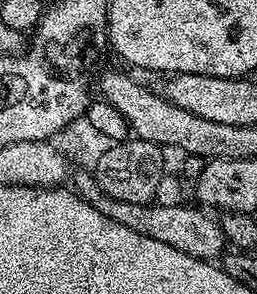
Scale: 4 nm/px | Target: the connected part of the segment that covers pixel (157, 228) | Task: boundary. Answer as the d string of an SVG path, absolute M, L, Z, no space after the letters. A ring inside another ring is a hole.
M81 172L75 178L73 183L74 191L78 193L83 200L92 204L97 211L104 214L107 218L113 218L115 222L126 226L129 230L134 230L137 234L144 234L147 238L156 239L165 246L173 246L179 249L183 254L189 254L198 260L216 261L226 249L226 236L223 233L222 225L213 220L204 209L190 204L181 206L161 206L154 202L150 204L117 202L109 198L96 184L94 175Z

